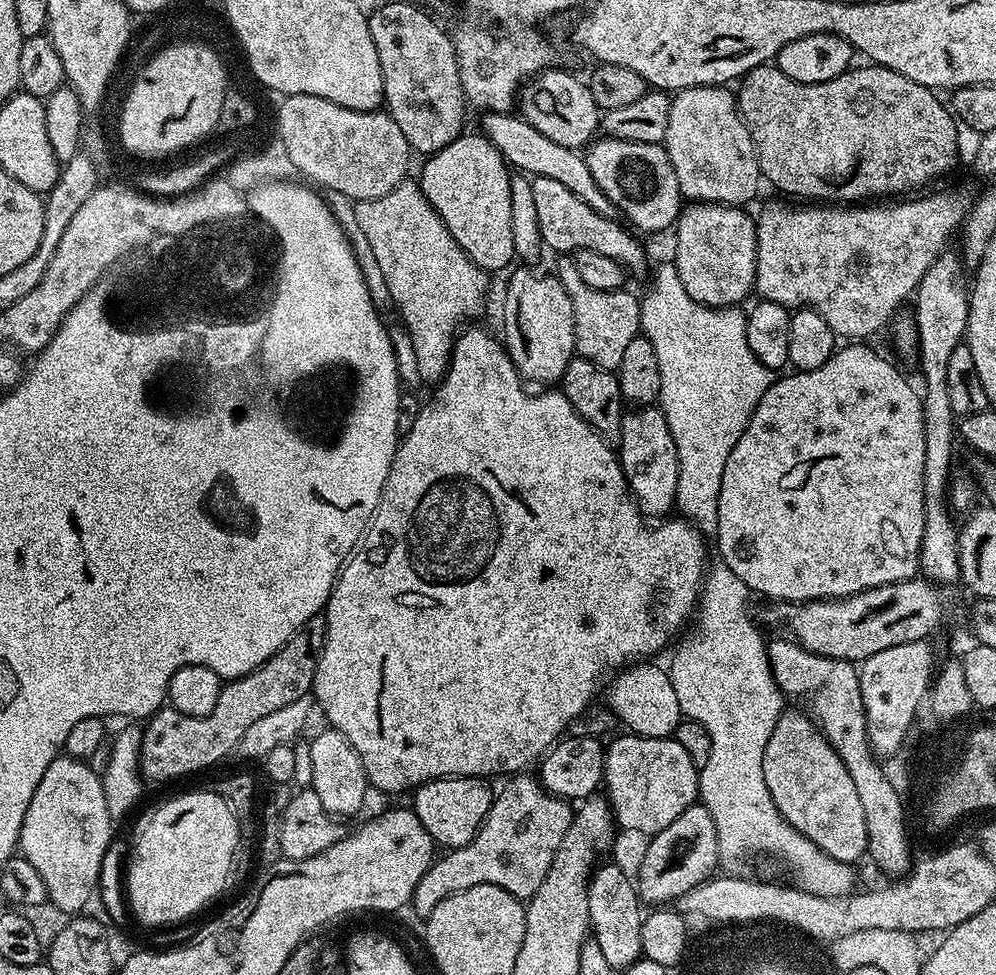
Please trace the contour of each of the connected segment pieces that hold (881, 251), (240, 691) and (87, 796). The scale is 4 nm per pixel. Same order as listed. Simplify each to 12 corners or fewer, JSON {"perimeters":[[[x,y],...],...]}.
{"perimeters":[[[974,200],[768,204],[761,300],[887,329]],[[321,614],[260,668],[210,714],[161,707],[142,728],[152,780],[235,753],[258,718],[311,693]],[[60,754],[18,841],[50,903],[93,899],[114,839],[104,781]]]}

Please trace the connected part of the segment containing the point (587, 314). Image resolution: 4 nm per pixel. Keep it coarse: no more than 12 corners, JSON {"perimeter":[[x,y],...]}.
{"perimeter":[[571,259],[554,275],[574,310],[576,352],[619,369],[641,335],[640,300],[586,286]]}

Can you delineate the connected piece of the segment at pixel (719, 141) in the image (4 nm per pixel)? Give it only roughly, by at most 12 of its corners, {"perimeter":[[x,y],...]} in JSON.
{"perimeter":[[724,86],[672,96],[662,147],[689,201],[744,206],[756,147]]}

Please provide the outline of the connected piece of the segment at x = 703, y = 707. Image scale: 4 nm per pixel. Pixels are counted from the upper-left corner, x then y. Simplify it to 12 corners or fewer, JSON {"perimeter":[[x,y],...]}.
{"perimeter":[[709,567],[670,667],[710,734],[720,856],[772,856],[816,896],[853,865],[782,818],[762,754],[786,700],[748,587]]}

